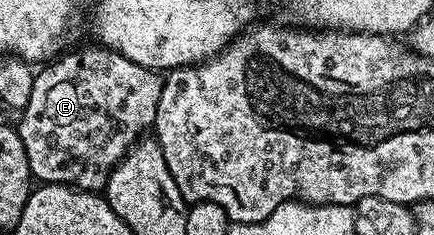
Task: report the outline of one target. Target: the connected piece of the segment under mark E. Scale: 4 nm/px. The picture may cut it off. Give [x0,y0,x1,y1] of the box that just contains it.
[18,45,164,192]

